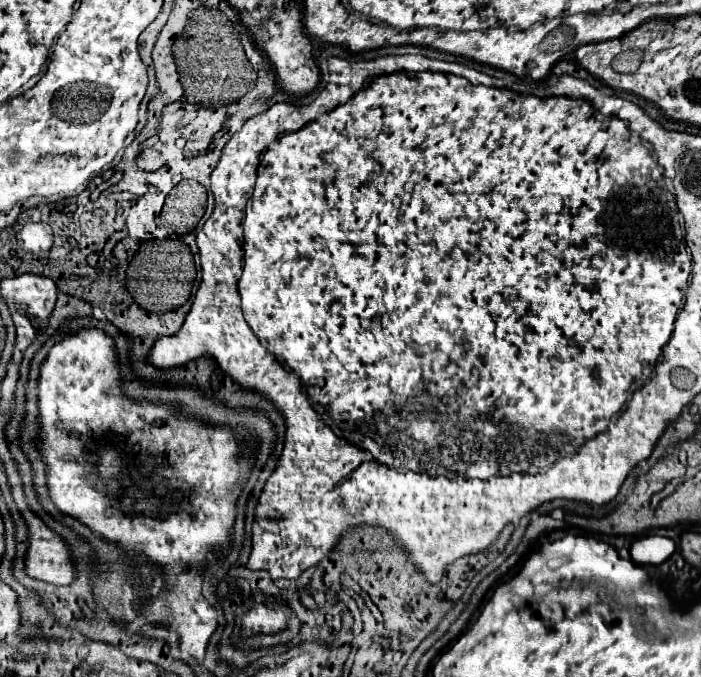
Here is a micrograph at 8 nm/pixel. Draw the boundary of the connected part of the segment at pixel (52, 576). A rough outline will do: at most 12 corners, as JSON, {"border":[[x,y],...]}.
{"border":[[20,488],[12,496],[28,526],[24,574],[72,582],[64,542],[28,510]]}

